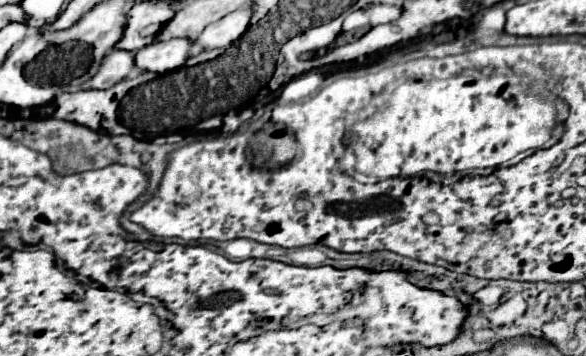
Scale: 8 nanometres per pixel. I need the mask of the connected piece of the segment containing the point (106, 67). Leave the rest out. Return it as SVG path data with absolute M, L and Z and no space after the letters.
M116 50L110 56L106 56L102 60L102 66L98 70L98 74L90 80L90 84L86 88L110 88L122 80L128 78L128 74L136 68L134 64L134 52L126 52L126 50Z

